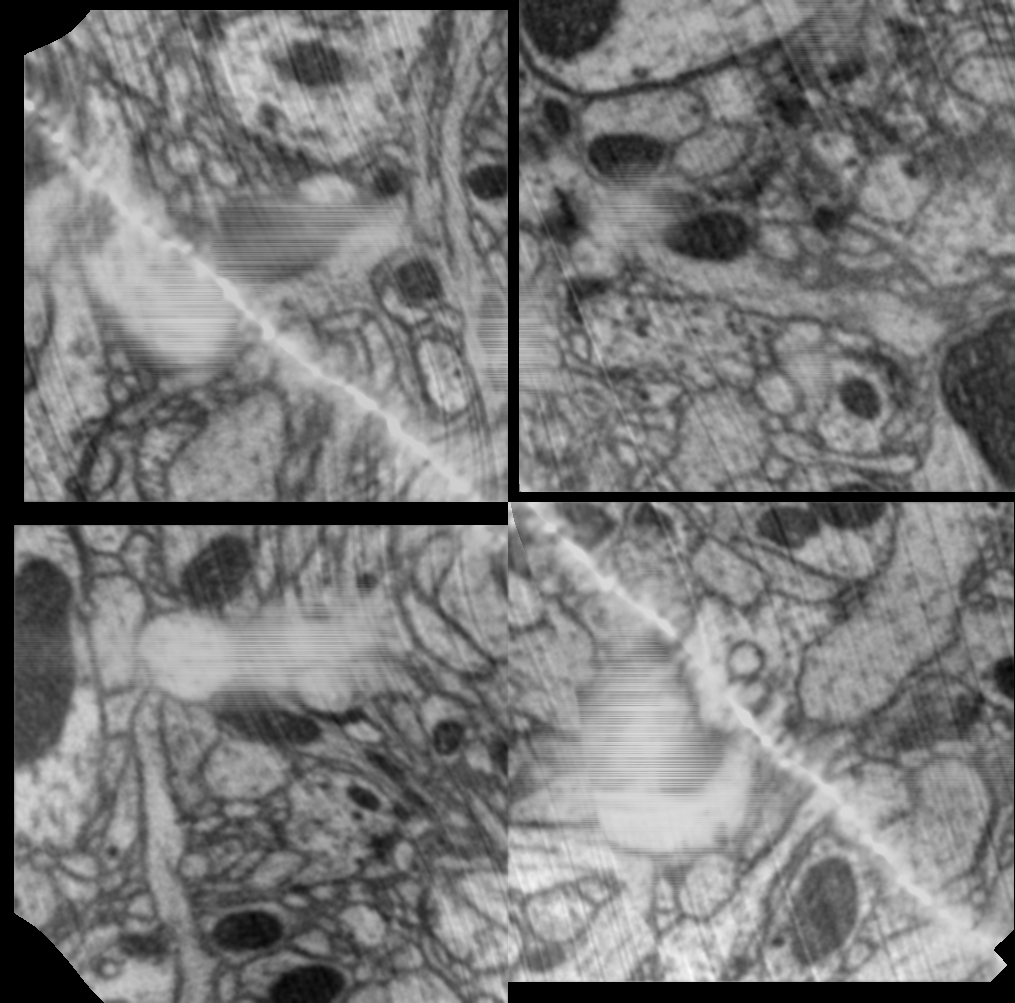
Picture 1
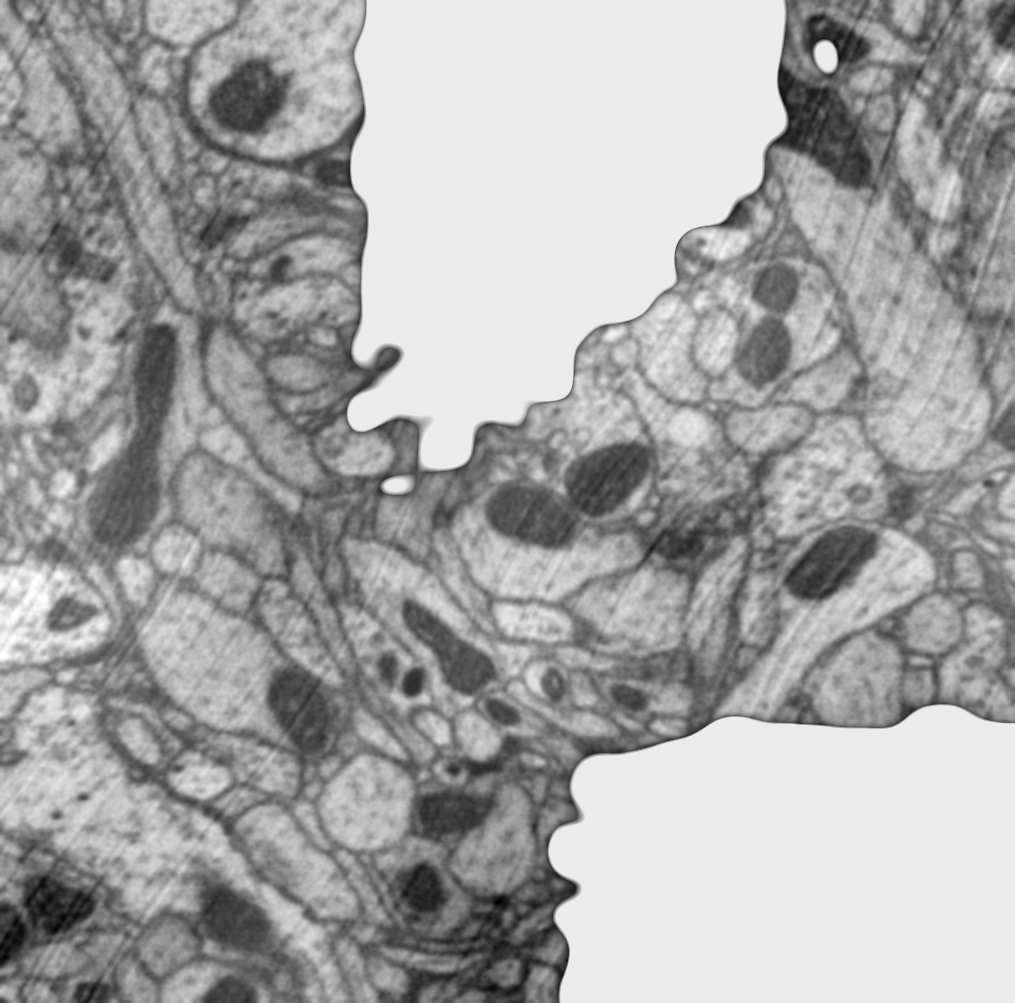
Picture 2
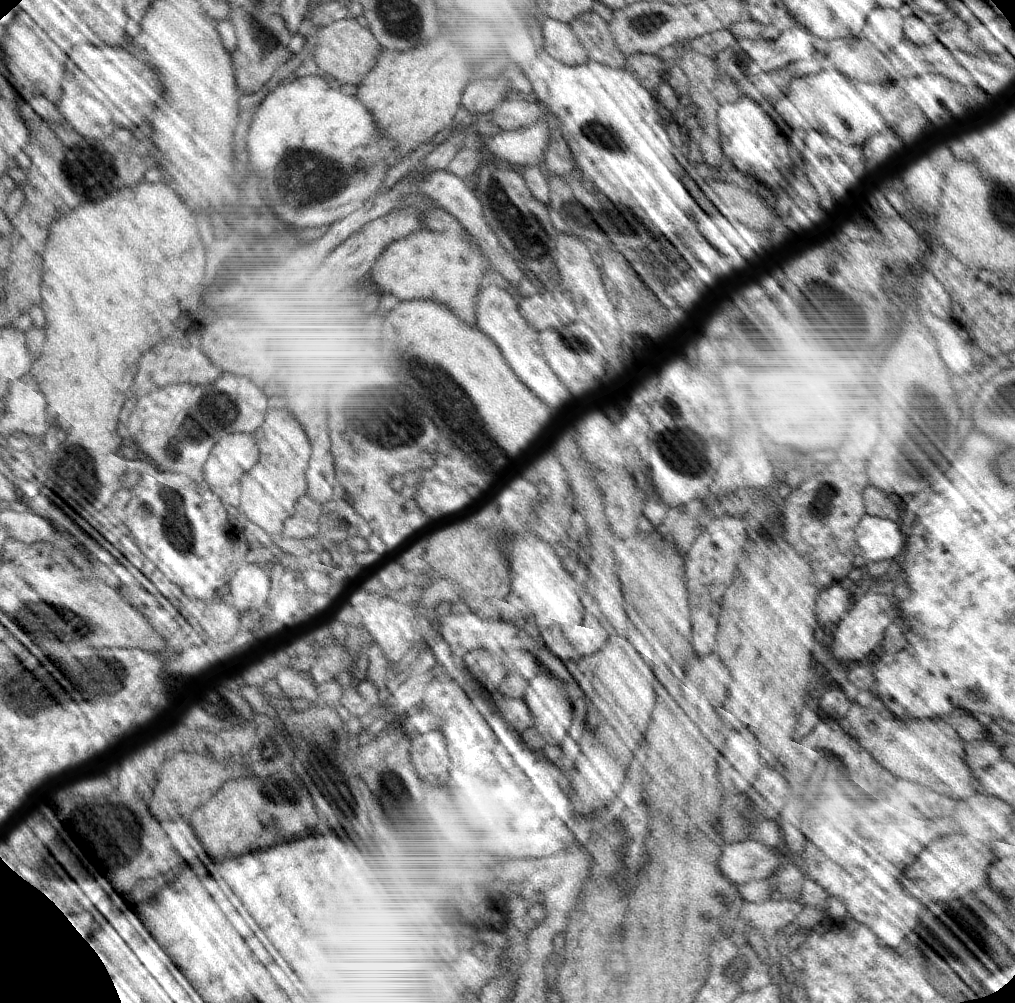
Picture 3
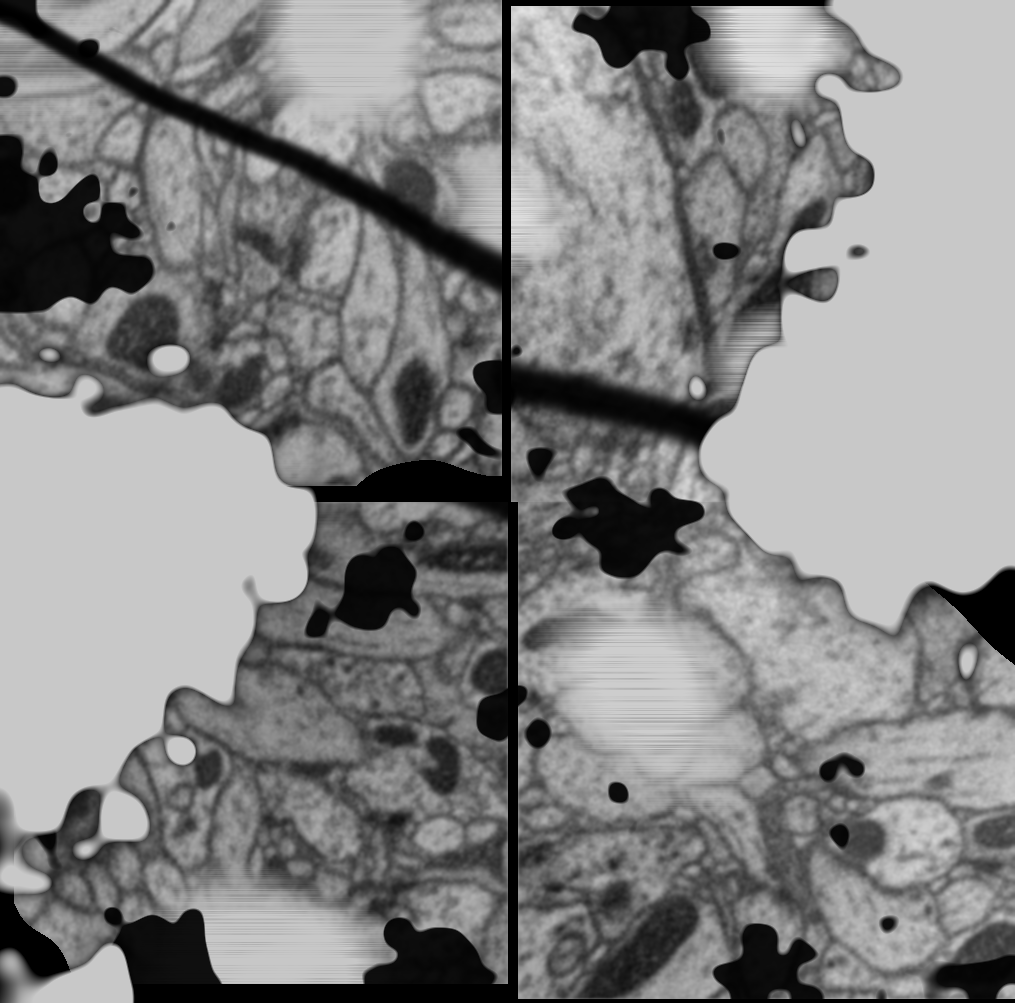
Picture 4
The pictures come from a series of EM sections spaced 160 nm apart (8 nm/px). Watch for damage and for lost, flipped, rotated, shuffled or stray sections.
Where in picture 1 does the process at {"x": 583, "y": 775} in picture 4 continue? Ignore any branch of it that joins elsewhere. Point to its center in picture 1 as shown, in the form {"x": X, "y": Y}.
{"x": 721, "y": 440}

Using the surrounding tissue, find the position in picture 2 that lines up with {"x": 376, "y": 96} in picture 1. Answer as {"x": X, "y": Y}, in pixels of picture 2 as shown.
{"x": 105, "y": 298}

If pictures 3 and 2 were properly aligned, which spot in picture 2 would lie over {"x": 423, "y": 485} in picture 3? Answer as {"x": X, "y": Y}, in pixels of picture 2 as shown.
{"x": 552, "y": 438}

